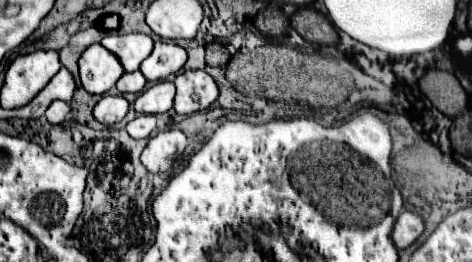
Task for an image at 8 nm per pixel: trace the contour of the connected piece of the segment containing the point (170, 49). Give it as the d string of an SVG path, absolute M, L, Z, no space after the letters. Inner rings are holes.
M157 40L153 52L141 62L141 72L149 82L165 80L171 74L179 72L187 60L187 52L175 42Z

